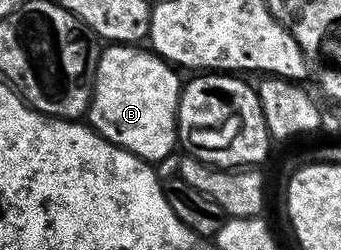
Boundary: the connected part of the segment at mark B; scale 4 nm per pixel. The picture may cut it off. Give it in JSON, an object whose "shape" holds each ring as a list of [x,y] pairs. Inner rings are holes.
{"shape":[[[107,44],[99,51],[95,84],[91,88],[91,109],[89,125],[105,140],[122,150],[128,150],[138,158],[152,164],[160,164],[175,150],[179,128],[179,91],[181,78],[178,78],[176,67],[163,61],[150,49],[144,50],[135,44]]]}

